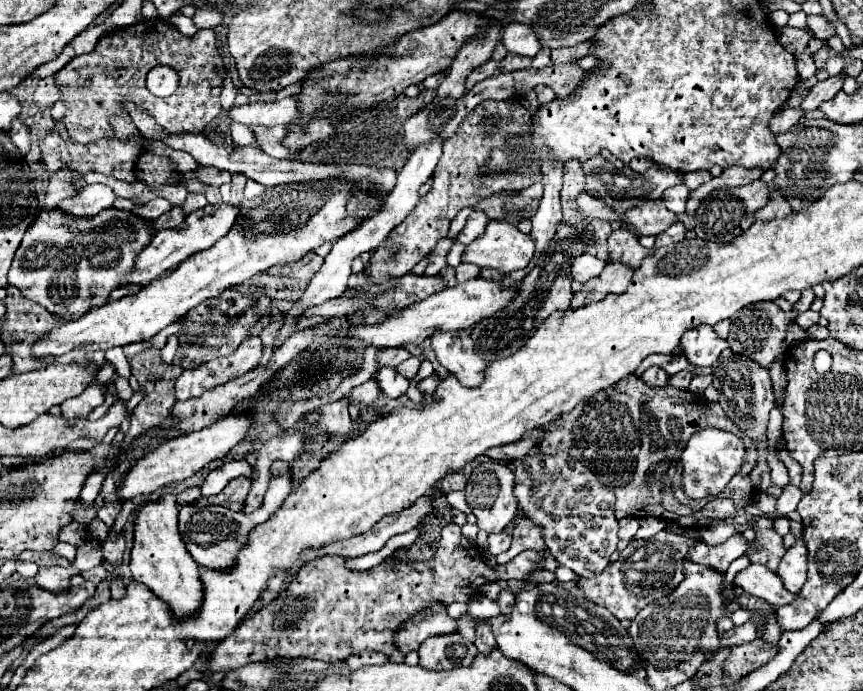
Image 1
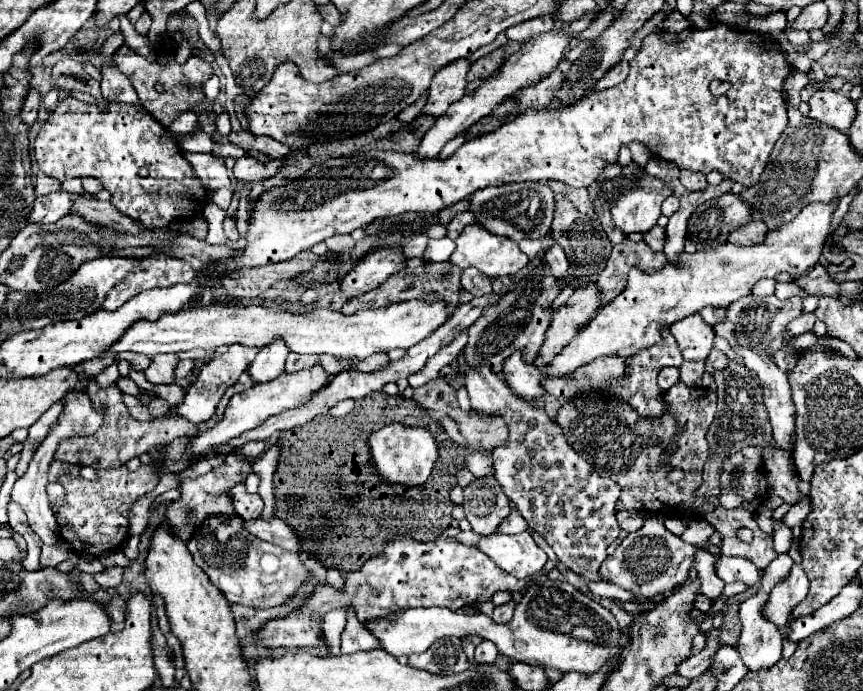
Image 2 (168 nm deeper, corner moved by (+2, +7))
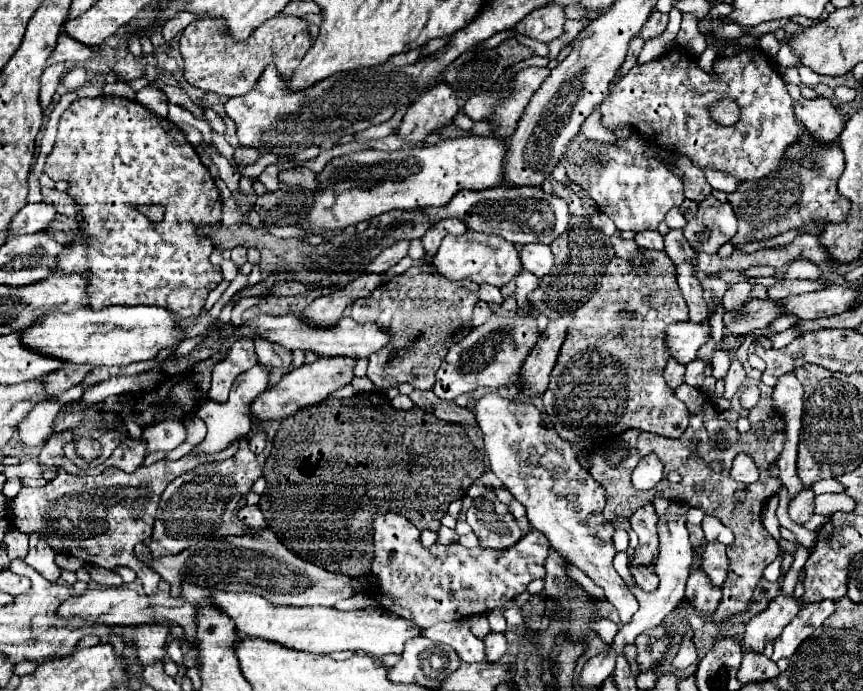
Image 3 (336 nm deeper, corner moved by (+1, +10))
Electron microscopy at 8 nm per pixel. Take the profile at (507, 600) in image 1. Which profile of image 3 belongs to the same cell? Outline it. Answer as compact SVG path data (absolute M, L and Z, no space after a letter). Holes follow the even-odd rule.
M489 632L483 640L485 640L485 646L489 650L489 662L499 660L505 654L505 650L507 650L505 632Z

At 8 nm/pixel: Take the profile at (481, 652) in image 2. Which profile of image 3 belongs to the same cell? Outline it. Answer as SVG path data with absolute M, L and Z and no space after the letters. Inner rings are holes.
M465 620L435 624L427 630L423 630L423 636L431 638L435 642L441 642L441 644L449 644L451 648L455 648L459 652L463 662L485 662L487 660L483 640L473 636L473 632L469 630Z

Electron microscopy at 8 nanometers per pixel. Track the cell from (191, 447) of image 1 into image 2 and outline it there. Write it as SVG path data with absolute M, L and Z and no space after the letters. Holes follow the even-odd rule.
M314 365L314 367L302 369L298 373L282 373L280 377L276 377L276 379L272 379L268 383L252 385L250 389L234 395L230 405L228 405L228 409L226 409L224 419L214 429L204 431L204 433L200 433L200 437L192 439L192 443L190 443L192 459L200 457L200 455L206 455L210 449L220 447L222 443L228 443L230 439L238 437L240 433L244 433L248 429L254 429L254 427L262 425L272 415L278 415L282 411L288 411L288 409L294 409L294 407L300 407L300 405L308 403L312 399L312 395L318 393L322 387L326 387L330 381L332 381L332 377L324 371L324 367Z

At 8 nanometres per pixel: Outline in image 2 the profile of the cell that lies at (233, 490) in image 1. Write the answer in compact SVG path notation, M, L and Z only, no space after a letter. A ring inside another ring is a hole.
M238 483L238 485L232 489L232 503L234 503L236 513L238 513L242 519L260 519L262 509L264 509L264 503L262 503L260 495L250 495L250 493L244 489L244 483Z

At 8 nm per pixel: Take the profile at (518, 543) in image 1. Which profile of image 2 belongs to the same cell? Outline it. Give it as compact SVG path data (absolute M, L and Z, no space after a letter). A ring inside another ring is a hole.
M530 531L518 535L490 535L482 537L476 547L484 551L506 573L524 579L538 573L546 563L546 553L534 543Z

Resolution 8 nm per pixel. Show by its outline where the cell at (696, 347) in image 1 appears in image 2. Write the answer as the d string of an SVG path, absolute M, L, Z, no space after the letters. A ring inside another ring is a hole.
M698 313L672 323L670 333L676 337L684 361L706 361L706 357L714 347L716 335Z

